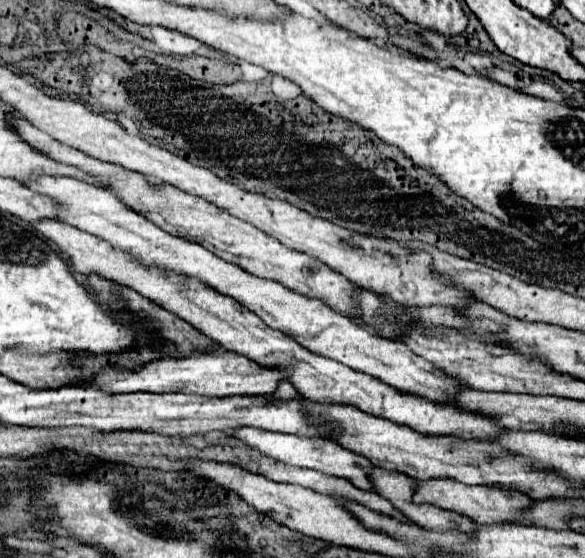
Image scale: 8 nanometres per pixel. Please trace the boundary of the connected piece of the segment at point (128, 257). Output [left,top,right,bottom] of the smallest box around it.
[32,220,504,440]

